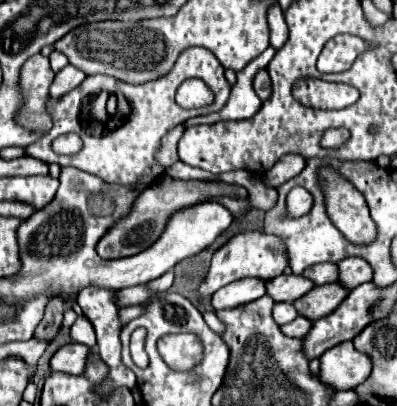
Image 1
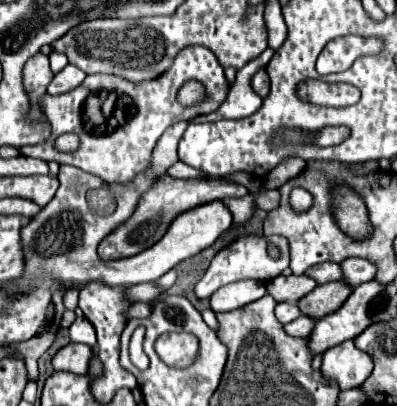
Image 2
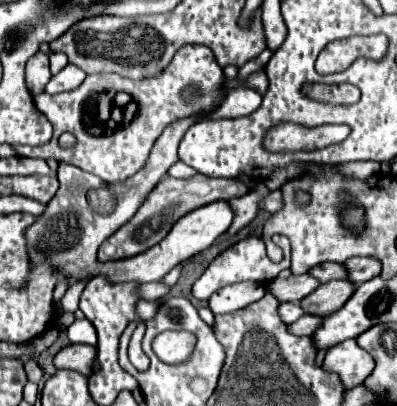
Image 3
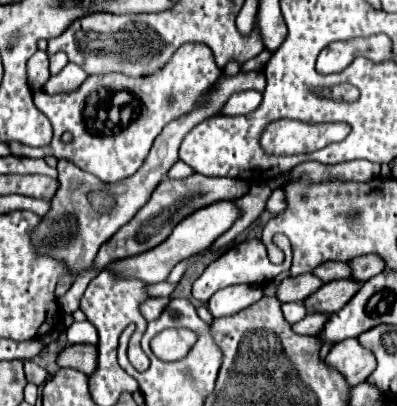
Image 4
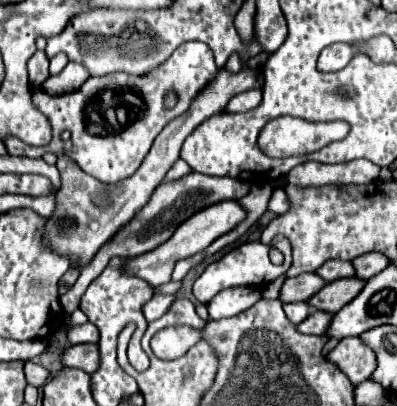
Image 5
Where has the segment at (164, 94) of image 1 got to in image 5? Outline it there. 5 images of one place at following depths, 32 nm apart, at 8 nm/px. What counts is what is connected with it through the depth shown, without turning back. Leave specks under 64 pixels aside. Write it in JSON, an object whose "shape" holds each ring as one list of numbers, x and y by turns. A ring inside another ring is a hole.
{"shape":[[186,42,170,56,170,60,144,76,128,76,124,72,106,74,100,78,90,76,76,92,60,96,50,96,44,90,36,88,32,92,32,102,50,120,52,142,48,146,34,148,22,140,8,138,4,144,8,148,8,154,14,156,42,158,46,152,68,154,84,172,92,174,104,184,116,184,138,170,154,138,170,120,190,108,190,102,214,80,216,72,218,66,214,64,212,50,204,42],[168,92,174,92,178,96,174,108,164,106,164,96],[64,130,70,130,70,142,60,140,60,134]]}

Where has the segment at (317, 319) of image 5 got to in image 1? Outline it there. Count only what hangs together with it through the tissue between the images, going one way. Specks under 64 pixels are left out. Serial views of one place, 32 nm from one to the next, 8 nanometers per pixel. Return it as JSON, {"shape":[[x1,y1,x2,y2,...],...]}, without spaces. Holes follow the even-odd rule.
{"shape":[[298,316,296,320,292,320,290,324,280,326,280,330,284,332,284,336,292,336,292,338,302,338,308,334,308,330,312,328,312,322,304,316]]}

